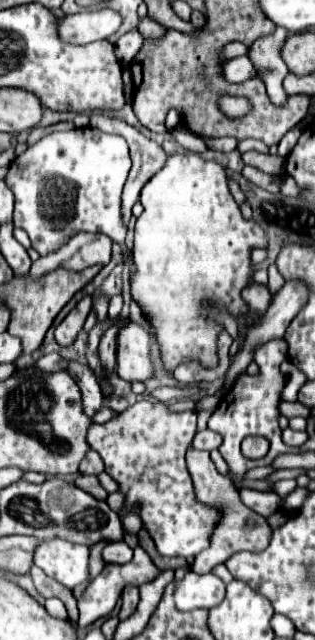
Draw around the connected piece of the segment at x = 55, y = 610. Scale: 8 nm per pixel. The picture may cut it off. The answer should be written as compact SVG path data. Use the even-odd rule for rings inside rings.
M57 597L47 599L45 609L47 609L47 613L49 613L51 617L57 617L57 619L69 619L67 609L65 609L65 605L63 605L63 601L61 601L61 599L57 599Z

